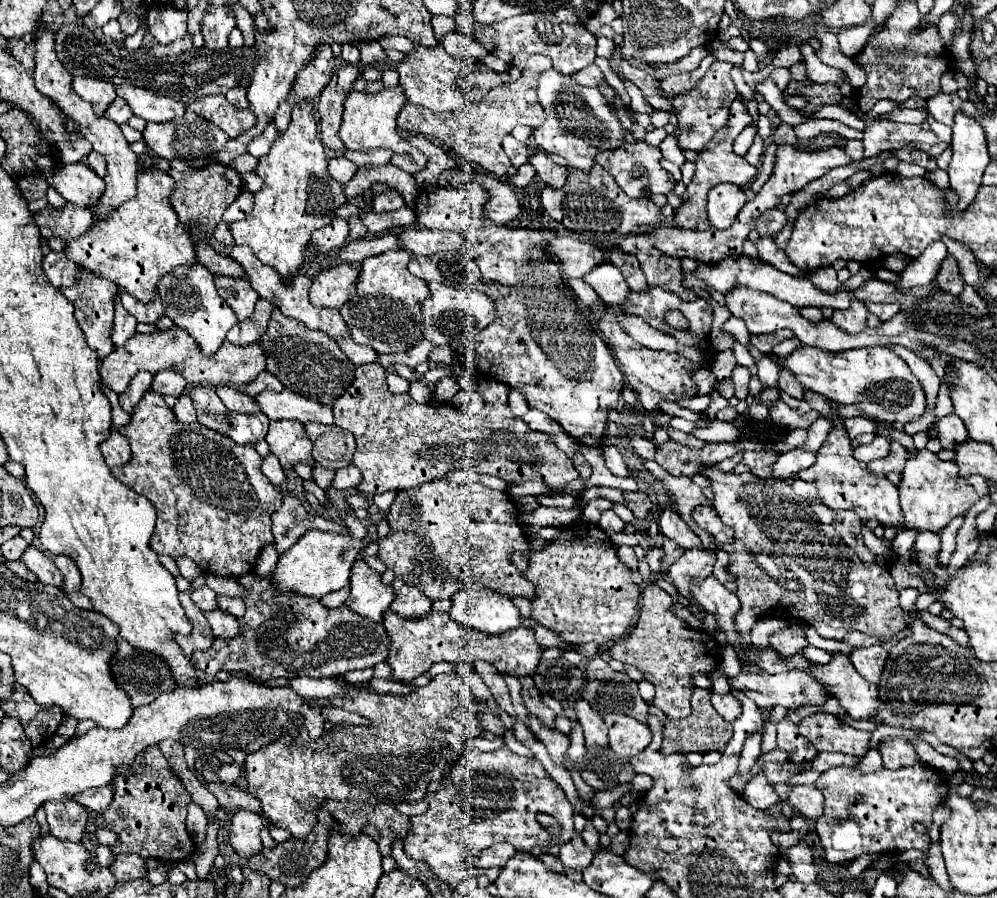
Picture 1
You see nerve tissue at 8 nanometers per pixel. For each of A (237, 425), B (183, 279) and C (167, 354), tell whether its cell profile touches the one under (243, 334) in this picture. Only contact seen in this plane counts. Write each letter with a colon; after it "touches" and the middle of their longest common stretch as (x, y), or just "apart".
A: apart
B: touches (230, 329)
C: touches (241, 345)

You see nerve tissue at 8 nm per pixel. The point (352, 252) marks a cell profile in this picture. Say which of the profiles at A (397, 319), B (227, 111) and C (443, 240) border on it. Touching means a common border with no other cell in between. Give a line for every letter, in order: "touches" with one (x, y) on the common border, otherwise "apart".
A: touches (379, 254)
B: apart
C: touches (398, 240)

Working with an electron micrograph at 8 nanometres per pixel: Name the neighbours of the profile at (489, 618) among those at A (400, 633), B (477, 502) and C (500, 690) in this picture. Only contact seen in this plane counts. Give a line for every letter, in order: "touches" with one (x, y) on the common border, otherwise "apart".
A: touches (479, 630)
B: touches (483, 587)
C: apart

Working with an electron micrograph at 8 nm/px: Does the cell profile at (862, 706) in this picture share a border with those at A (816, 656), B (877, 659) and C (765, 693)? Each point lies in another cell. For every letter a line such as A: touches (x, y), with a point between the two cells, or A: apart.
A: touches (822, 664)
B: touches (859, 673)
C: touches (822, 684)

